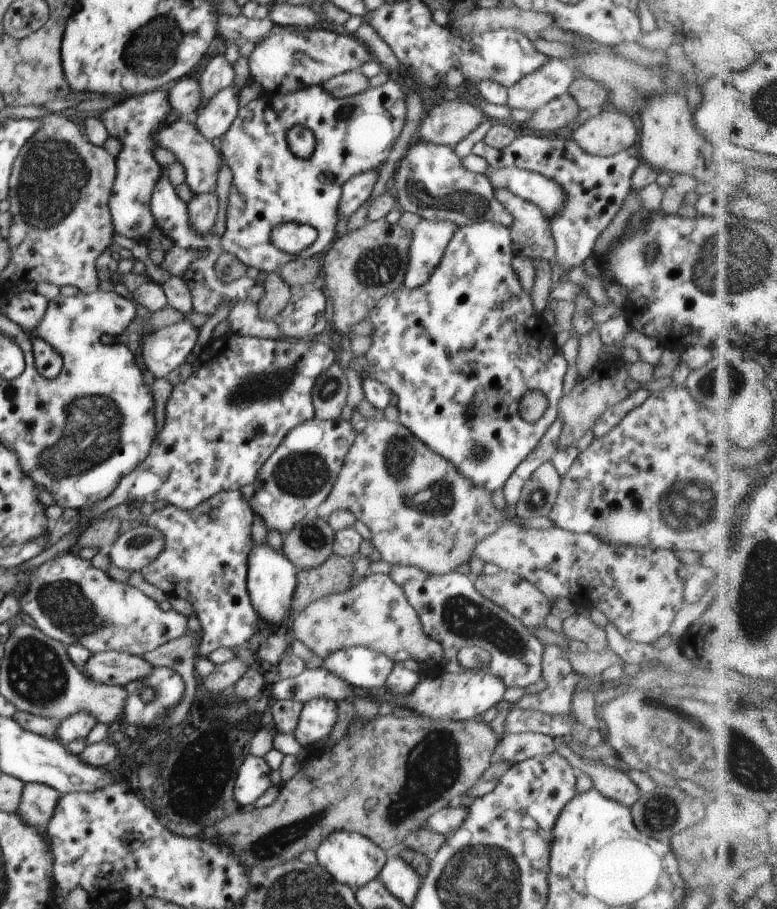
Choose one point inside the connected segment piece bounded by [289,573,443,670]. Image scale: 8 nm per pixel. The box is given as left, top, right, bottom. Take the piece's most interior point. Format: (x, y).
(376, 614)

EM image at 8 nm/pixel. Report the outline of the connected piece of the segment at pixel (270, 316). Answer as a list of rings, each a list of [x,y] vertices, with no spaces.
[[[279,272],[265,274],[263,280],[265,286],[265,297],[258,303],[258,317],[263,321],[276,320],[276,317],[286,308],[290,300],[292,290]]]

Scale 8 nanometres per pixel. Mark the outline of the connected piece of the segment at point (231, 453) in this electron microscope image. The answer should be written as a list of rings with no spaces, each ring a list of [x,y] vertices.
[[[234,331],[227,332],[219,339],[210,340],[201,350],[200,354],[193,361],[193,372],[184,382],[180,382],[172,387],[170,397],[165,405],[165,422],[162,430],[157,432],[154,442],[152,443],[148,456],[141,462],[130,474],[127,474],[112,492],[102,500],[89,504],[87,507],[77,509],[82,523],[94,523],[97,519],[104,518],[108,510],[124,504],[124,502],[137,502],[148,504],[156,504],[156,508],[160,508],[160,504],[174,504],[178,508],[190,510],[202,501],[210,499],[211,496],[222,491],[238,491],[246,484],[252,484],[255,481],[258,469],[272,456],[272,453],[280,446],[284,437],[295,426],[315,418],[315,408],[312,402],[312,388],[314,388],[316,379],[322,374],[333,362],[334,352],[324,343],[315,341],[300,341],[299,343],[291,343],[280,339],[256,338],[255,336],[242,336]]]

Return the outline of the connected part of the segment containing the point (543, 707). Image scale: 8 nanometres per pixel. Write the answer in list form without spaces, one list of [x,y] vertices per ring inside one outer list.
[[[572,671],[565,676],[562,681],[556,684],[550,684],[540,693],[527,694],[515,703],[500,701],[497,708],[502,711],[510,705],[514,709],[540,711],[541,713],[569,716],[572,714],[571,698],[577,685],[581,681],[582,674]]]

